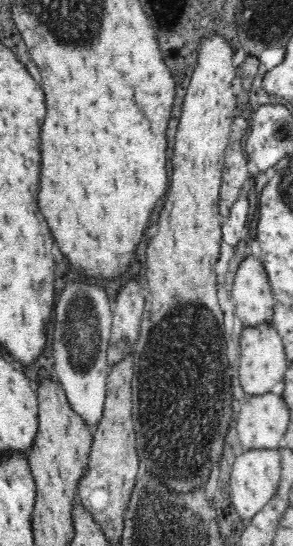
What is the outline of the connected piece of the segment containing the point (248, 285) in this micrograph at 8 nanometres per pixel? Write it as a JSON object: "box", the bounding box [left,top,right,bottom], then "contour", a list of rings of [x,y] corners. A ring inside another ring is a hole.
{"box":[231,259,275,327],"contour":[[[247,259],[236,271],[231,297],[235,301],[235,317],[241,320],[243,327],[272,325],[275,299],[265,269],[257,259]]]}

